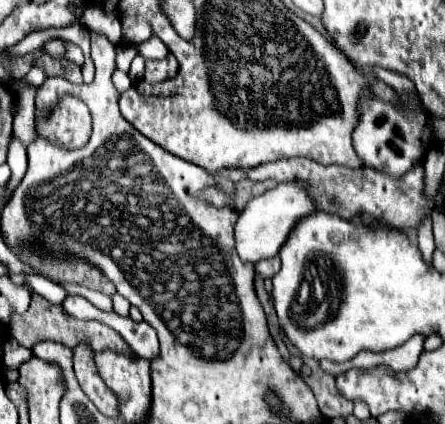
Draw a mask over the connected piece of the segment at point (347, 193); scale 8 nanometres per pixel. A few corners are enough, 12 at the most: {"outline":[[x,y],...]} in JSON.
{"outline":[[296,157],[256,166],[250,180],[300,178],[324,212],[420,224],[424,168],[400,180],[370,168]]}

